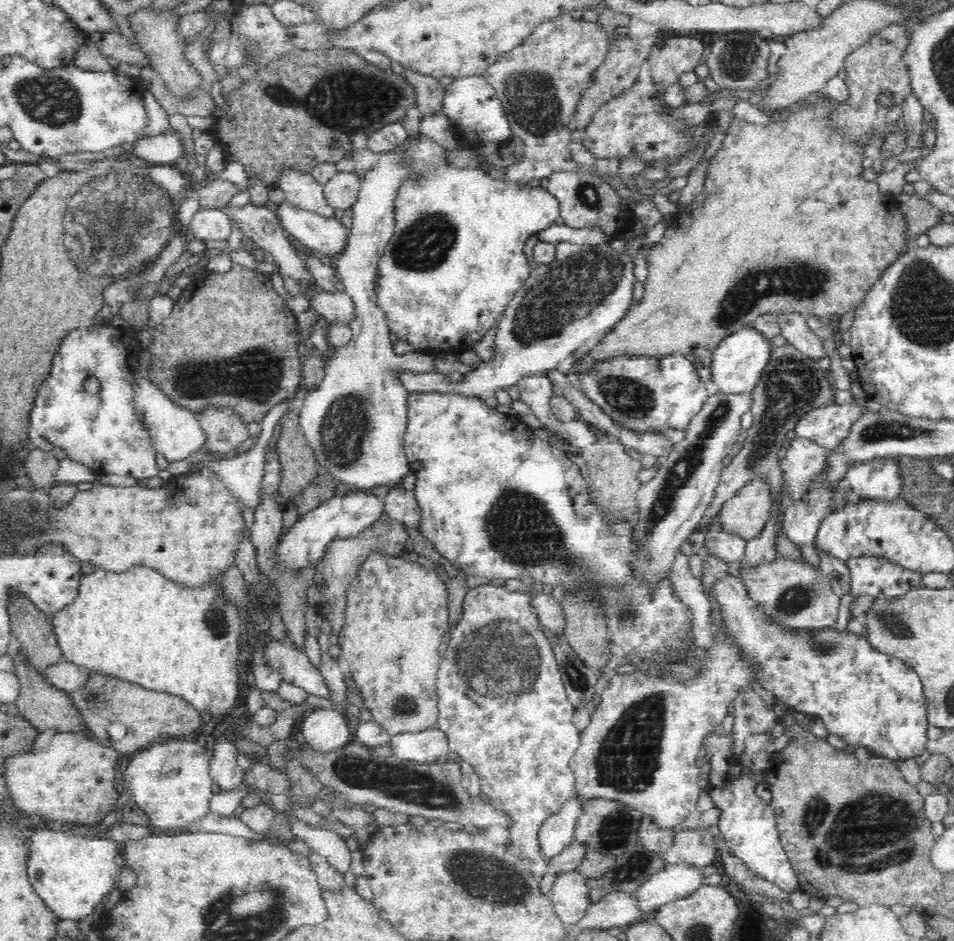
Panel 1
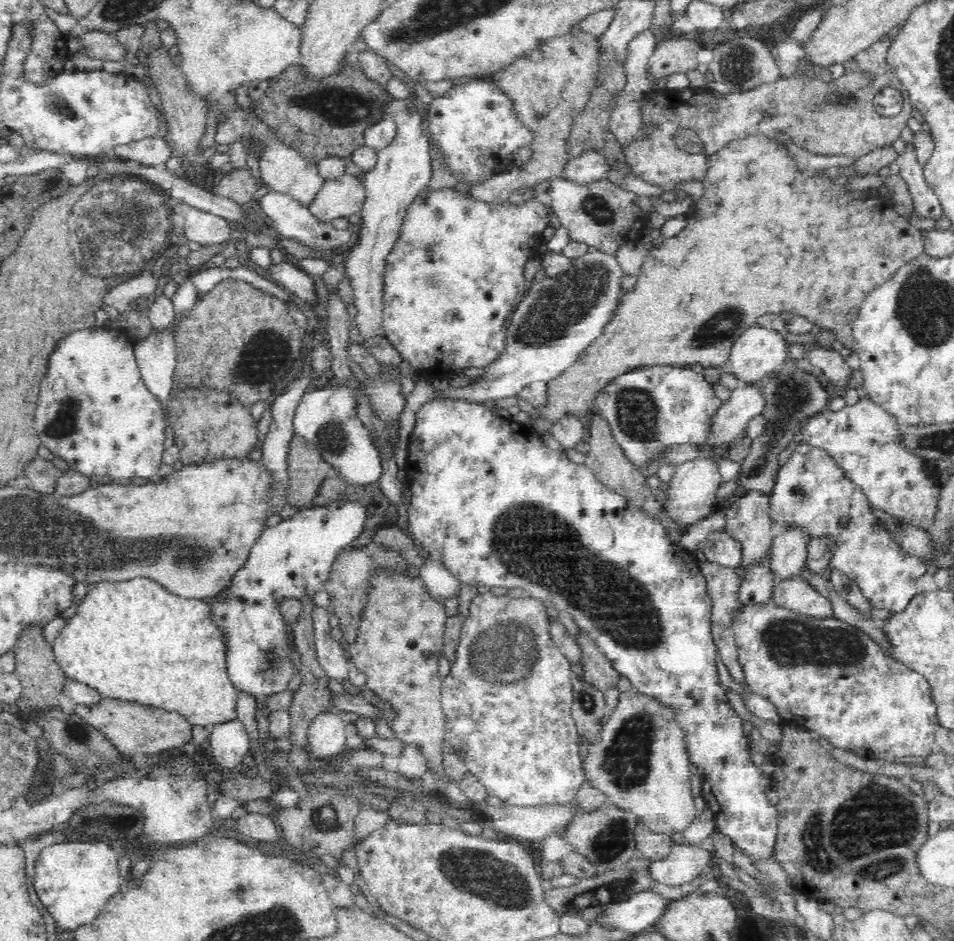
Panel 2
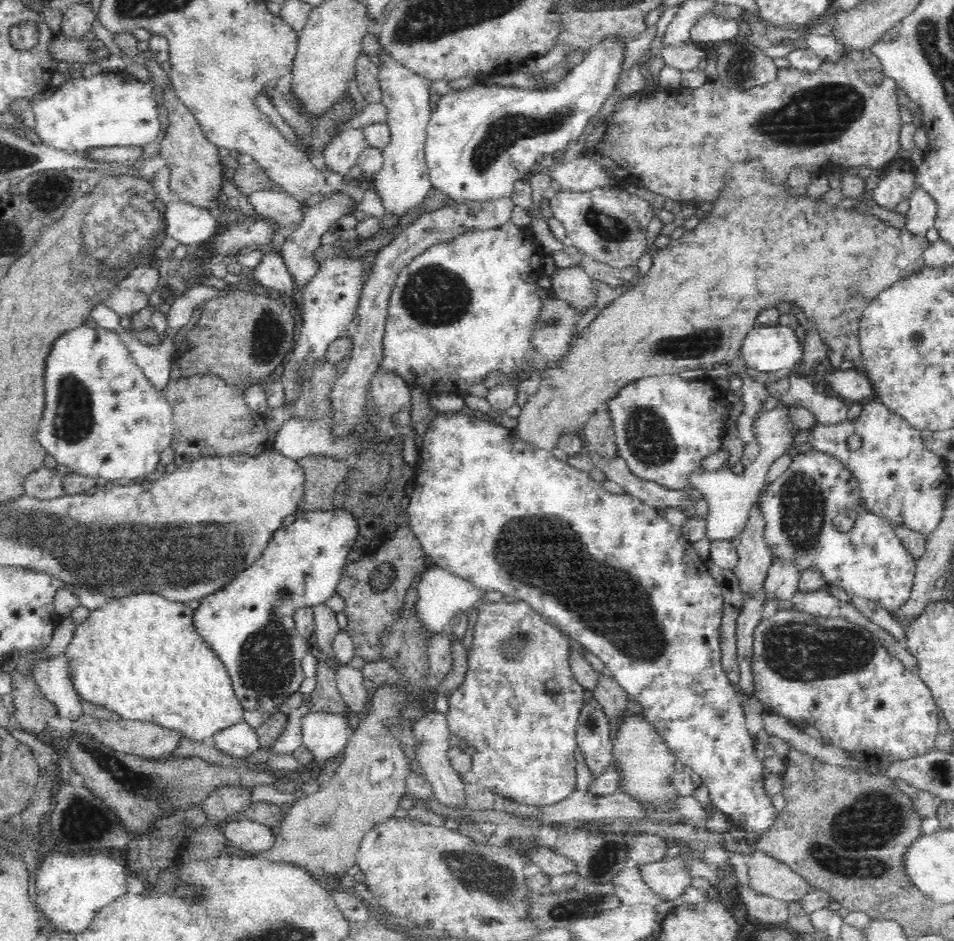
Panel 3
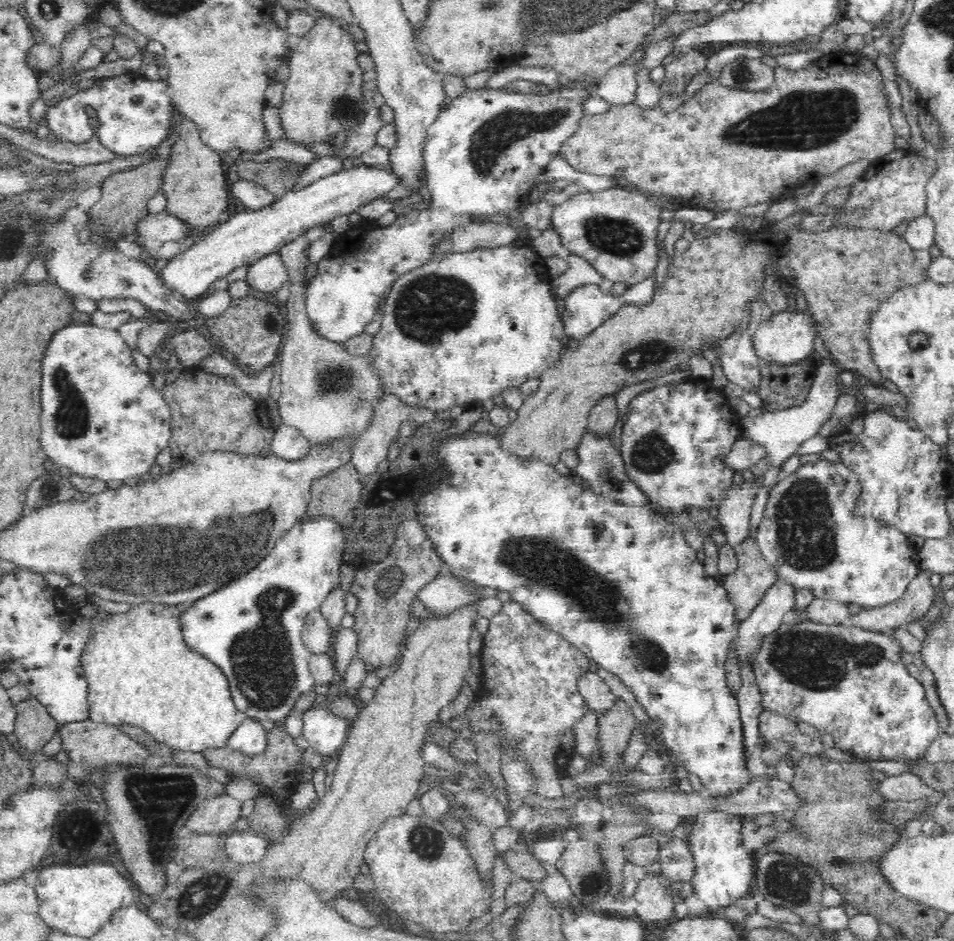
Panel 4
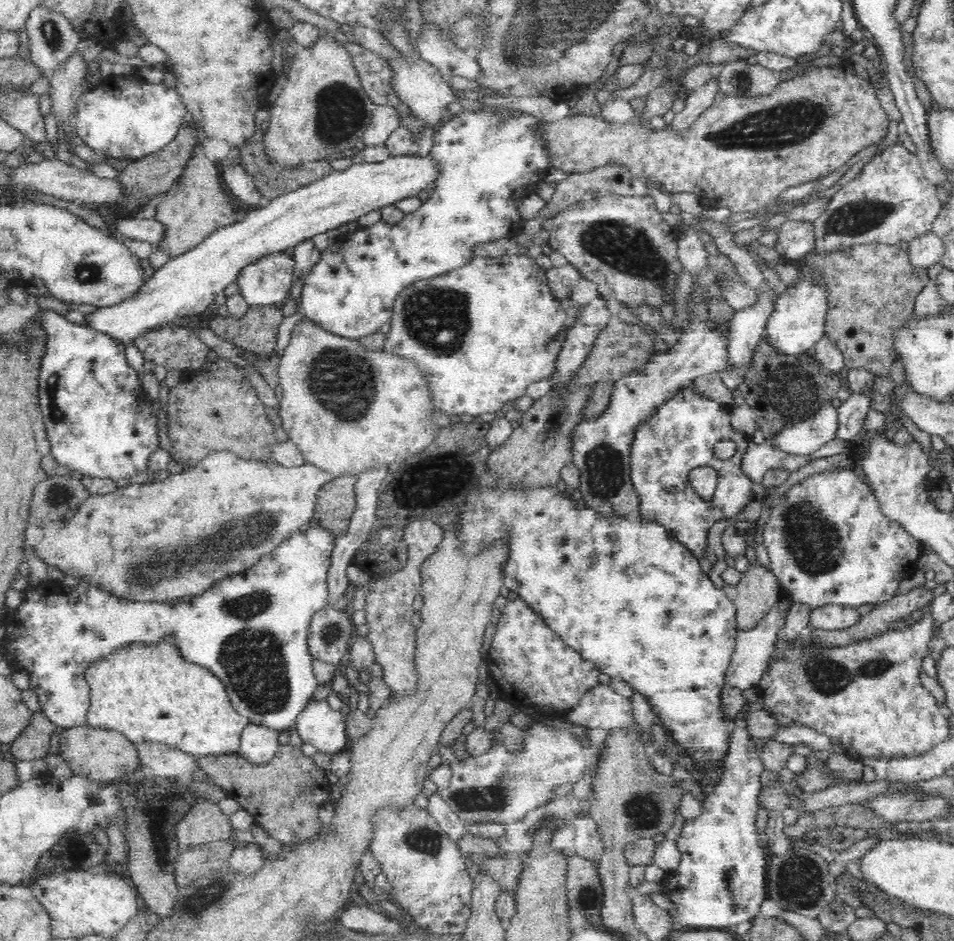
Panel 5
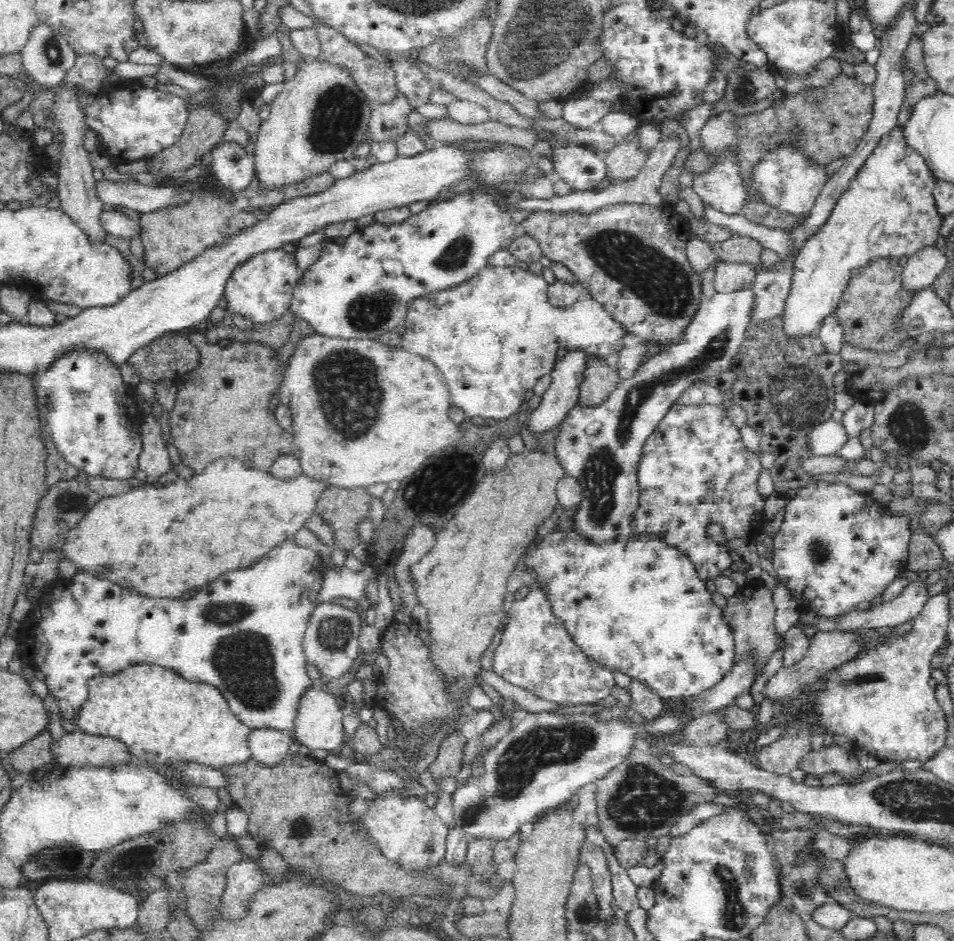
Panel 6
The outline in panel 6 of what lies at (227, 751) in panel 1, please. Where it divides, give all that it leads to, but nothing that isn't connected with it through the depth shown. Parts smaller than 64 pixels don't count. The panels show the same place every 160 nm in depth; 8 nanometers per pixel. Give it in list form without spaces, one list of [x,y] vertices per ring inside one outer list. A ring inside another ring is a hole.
[[[251,729],[248,745],[251,759],[264,766],[280,764],[295,741],[291,732],[274,729]]]

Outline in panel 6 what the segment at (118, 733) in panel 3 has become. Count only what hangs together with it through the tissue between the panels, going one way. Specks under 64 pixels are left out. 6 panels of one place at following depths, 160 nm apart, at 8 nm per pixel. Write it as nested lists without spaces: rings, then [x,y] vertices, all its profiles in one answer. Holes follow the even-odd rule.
[[[80,728],[66,732],[52,746],[52,753],[61,768],[116,768],[120,764],[132,762],[132,754],[121,738],[88,734]]]

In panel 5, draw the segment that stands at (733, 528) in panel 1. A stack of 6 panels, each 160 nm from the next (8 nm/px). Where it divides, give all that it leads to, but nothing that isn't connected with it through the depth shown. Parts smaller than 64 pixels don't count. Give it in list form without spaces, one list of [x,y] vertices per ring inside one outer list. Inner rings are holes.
[[[757,560],[749,564],[735,585],[728,583],[723,589],[736,606],[739,632],[754,628],[782,594],[778,577]]]

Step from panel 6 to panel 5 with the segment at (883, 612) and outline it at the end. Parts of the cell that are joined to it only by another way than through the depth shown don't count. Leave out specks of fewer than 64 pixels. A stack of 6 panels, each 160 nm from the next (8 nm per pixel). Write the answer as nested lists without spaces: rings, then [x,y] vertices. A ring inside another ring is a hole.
[[[827,604],[814,608],[809,622],[815,629],[842,630],[854,626],[860,617],[856,609],[847,605]]]

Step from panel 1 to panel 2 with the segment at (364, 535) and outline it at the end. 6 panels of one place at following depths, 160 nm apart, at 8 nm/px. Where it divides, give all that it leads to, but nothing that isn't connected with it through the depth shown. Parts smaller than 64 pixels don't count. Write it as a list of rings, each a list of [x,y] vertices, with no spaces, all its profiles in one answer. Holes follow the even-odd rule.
[[[371,541],[366,546],[348,546],[344,547],[332,563],[327,579],[323,582],[323,590],[330,595],[330,606],[328,608],[331,614],[340,618],[338,633],[341,638],[349,644],[354,642],[362,618],[364,603],[367,601],[367,592],[369,591],[369,576],[380,565],[386,566],[386,569],[406,570],[405,558],[395,550],[386,548],[380,543]]]

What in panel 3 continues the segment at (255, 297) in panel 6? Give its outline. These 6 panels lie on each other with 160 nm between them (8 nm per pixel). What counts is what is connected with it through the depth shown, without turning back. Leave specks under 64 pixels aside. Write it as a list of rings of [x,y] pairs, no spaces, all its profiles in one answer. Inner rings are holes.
[[[277,248],[264,254],[262,262],[253,272],[253,277],[260,285],[279,290],[286,297],[292,295],[292,292],[296,290],[295,276],[288,270],[287,264]]]

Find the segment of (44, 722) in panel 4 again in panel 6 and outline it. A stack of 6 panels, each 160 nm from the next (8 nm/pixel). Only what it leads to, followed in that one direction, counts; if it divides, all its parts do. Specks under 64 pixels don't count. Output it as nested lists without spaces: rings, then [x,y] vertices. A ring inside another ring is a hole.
[[[48,727],[31,739],[9,752],[8,756],[8,761],[14,769],[30,776],[44,764],[54,760],[52,746],[55,744]]]

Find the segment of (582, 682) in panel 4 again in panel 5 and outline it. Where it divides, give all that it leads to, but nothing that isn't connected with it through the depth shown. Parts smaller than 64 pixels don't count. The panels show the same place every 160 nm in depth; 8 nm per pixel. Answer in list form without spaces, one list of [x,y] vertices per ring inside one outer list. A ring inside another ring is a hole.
[[[602,683],[588,688],[580,702],[568,712],[566,720],[582,723],[591,729],[603,728],[608,731],[634,725],[639,734],[639,726],[633,722],[630,698],[616,694],[610,685]]]

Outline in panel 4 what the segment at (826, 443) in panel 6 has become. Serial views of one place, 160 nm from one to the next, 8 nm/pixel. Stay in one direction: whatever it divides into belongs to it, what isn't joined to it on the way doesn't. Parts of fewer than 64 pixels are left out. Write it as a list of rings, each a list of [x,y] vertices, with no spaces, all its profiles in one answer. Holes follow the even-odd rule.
[[[822,357],[822,366],[817,369],[808,396],[801,405],[784,408],[784,410],[762,411],[758,416],[747,417],[742,422],[743,435],[762,445],[769,468],[780,466],[786,462],[802,443],[816,436],[819,428],[830,420],[839,395],[837,379],[842,370],[832,357]]]

